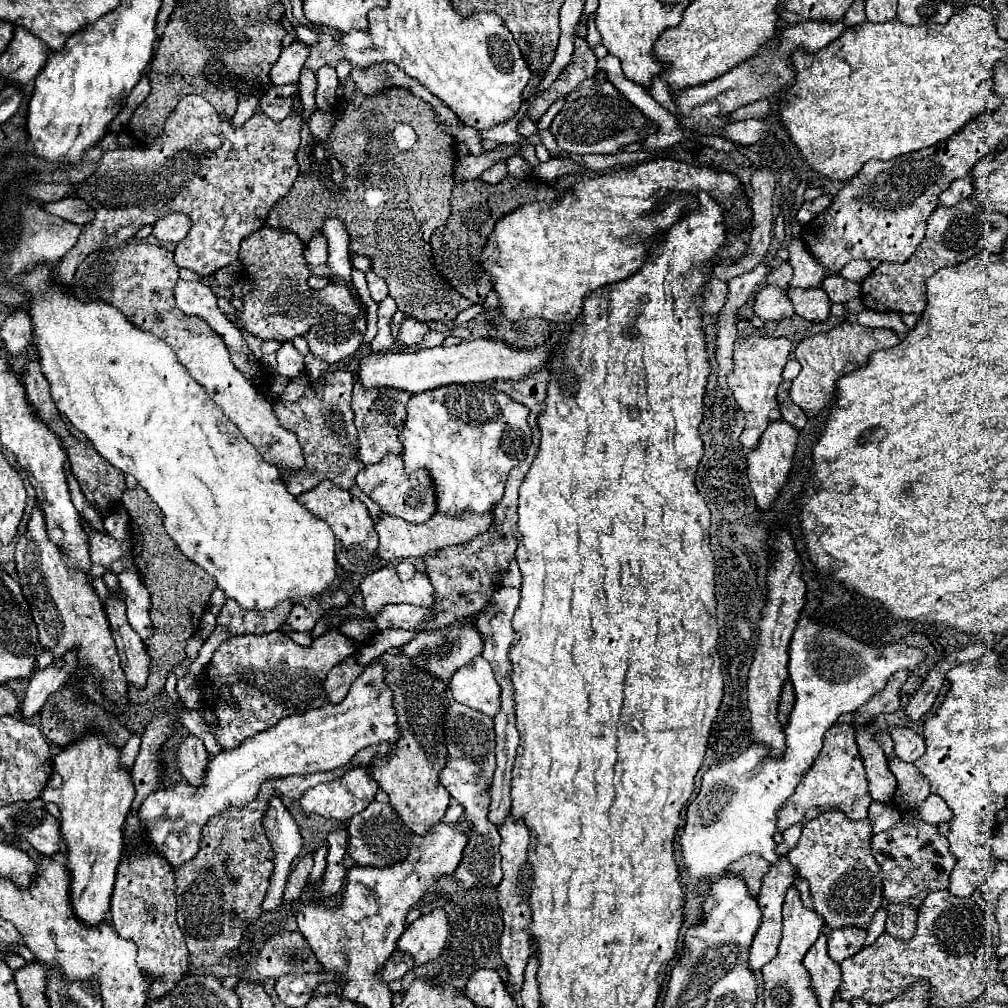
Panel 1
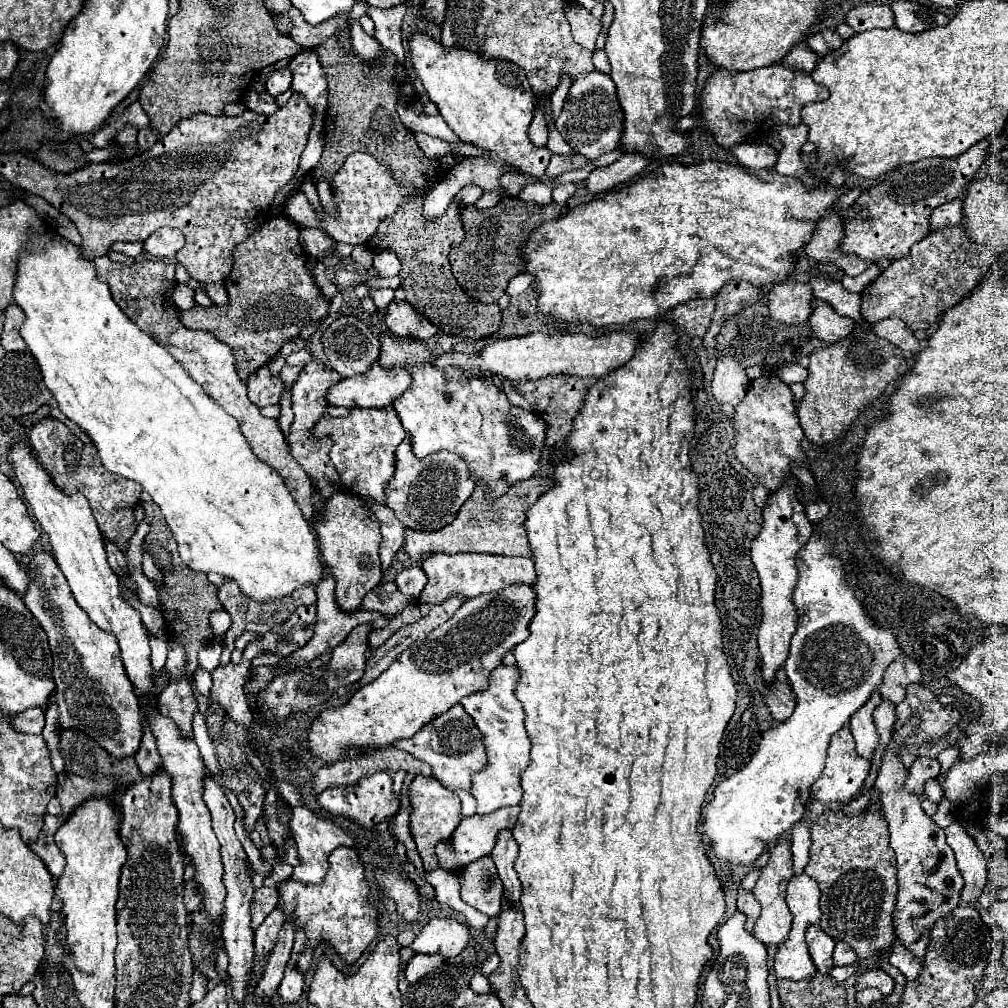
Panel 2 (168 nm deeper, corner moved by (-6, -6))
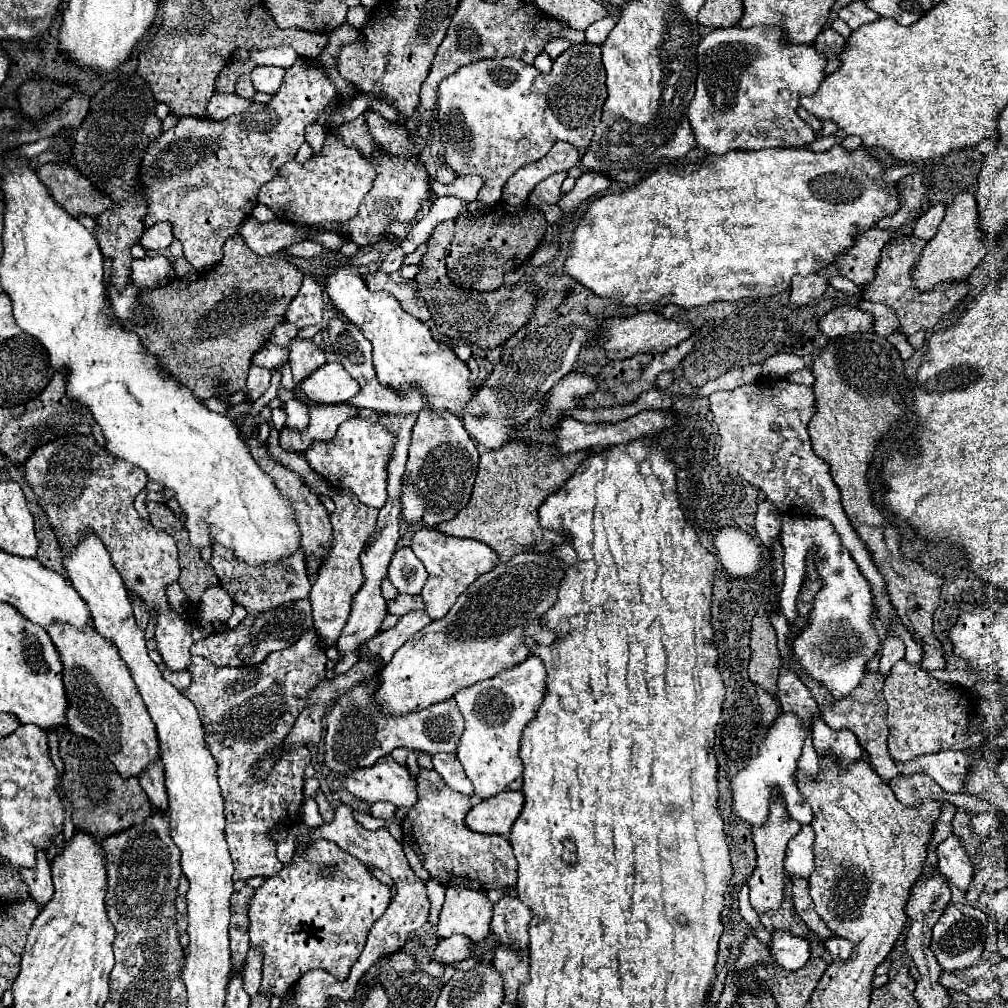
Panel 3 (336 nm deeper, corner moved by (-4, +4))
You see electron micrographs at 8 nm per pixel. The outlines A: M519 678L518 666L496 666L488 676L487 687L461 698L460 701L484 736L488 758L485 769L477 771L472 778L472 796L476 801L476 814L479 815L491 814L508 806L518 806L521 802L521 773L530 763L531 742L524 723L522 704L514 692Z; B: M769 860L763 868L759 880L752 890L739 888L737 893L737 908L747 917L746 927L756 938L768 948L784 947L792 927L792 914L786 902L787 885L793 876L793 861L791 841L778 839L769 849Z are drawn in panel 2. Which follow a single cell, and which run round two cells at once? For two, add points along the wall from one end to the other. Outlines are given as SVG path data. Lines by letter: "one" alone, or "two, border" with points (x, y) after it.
A: one
B: two, border (752, 890), (760, 905), (760, 913), (754, 922), (752, 932)

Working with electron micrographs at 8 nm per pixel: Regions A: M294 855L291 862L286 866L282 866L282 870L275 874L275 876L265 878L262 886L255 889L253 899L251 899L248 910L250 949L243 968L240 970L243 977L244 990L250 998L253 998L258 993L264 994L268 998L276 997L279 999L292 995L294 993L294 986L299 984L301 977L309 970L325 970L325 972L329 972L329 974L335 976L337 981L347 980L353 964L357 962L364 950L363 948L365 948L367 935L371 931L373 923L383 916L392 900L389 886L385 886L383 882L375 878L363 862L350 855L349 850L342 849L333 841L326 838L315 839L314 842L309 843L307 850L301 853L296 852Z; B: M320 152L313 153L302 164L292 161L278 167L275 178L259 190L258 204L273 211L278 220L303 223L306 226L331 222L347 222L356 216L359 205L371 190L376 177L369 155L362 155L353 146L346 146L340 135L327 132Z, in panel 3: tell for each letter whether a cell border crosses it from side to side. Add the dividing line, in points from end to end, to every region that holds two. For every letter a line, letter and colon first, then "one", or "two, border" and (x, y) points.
A: two, border (250, 947), (257, 947), (262, 955), (261, 979), (258, 992)
B: one

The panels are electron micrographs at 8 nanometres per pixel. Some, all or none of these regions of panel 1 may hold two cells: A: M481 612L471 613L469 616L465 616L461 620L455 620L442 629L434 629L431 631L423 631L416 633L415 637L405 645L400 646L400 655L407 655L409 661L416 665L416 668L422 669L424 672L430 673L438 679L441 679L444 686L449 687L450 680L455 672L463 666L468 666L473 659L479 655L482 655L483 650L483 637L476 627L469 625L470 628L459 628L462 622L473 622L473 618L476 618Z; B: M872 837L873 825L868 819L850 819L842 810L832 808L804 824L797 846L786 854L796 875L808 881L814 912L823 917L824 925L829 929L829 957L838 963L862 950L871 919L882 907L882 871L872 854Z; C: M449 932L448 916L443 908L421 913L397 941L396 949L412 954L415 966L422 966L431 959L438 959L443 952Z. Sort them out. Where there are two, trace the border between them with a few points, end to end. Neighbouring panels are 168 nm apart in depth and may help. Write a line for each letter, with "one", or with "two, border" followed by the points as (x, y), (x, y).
A: one
B: two, border (829, 930), (845, 926), (861, 927), (865, 930)
C: one

